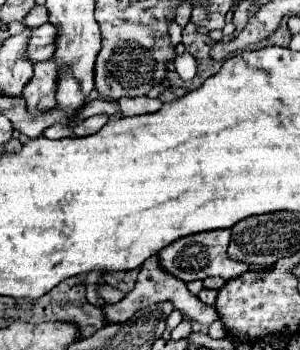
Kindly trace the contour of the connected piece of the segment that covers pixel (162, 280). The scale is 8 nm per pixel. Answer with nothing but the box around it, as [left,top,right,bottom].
[103,255,219,327]

